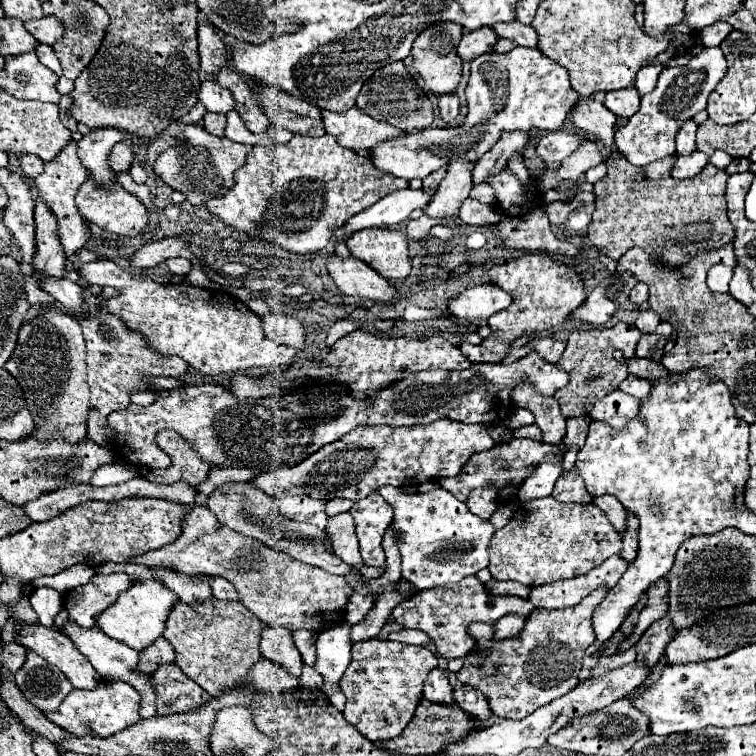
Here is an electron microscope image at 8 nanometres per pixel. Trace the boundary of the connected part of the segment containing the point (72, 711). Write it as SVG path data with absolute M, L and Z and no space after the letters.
M100 681L100 687L96 687L92 691L74 689L64 699L64 703L58 707L58 711L48 713L46 717L76 737L84 737L84 735L110 737L110 735L138 723L140 721L138 709L140 709L140 695L132 685L122 683L122 681Z

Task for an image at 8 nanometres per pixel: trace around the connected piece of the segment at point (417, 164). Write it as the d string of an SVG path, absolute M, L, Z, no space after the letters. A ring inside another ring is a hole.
M516 46L512 51L505 54L491 52L474 59L471 62L470 81L466 87L466 97L468 97L468 115L466 115L466 121L462 125L446 127L446 129L432 127L432 129L424 129L424 131L414 131L410 137L382 143L376 149L372 149L372 153L370 153L372 163L378 169L384 169L386 173L402 177L406 181L412 181L416 177L424 179L432 171L436 171L444 165L450 165L452 161L476 163L486 151L492 149L492 145L506 131L518 129L518 131L530 133L530 131L558 131L558 129L562 129L568 111L578 101L578 93L570 85L568 71L560 63L548 59L538 48L530 49L522 46Z

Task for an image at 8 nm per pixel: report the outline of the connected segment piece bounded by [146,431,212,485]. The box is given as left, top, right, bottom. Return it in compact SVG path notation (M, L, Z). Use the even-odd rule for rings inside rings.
M162 431L162 433L158 433L156 443L160 449L164 449L164 453L170 455L172 467L148 471L146 479L154 481L154 483L190 481L194 485L194 483L202 483L208 477L208 471L212 467L208 467L178 433Z

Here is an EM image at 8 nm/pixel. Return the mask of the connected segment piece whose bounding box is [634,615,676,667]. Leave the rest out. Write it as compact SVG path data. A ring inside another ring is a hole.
M668 615L662 617L660 621L652 623L648 627L648 631L640 637L640 641L634 645L636 653L638 653L638 661L644 661L644 665L654 667L660 659L660 655L664 653L668 641L672 641L672 637L676 637L676 629L672 627Z

